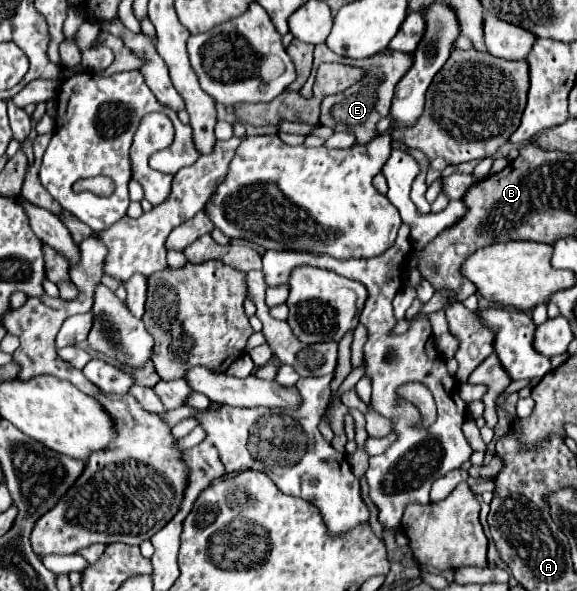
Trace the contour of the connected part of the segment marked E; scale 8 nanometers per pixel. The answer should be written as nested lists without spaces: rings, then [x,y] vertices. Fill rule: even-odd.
[[[324,43],[316,45],[314,51],[314,67],[312,67],[312,75],[316,73],[320,63],[328,63],[328,61],[336,61],[336,63],[344,63],[344,65],[354,65],[354,67],[362,67],[366,69],[366,77],[356,83],[354,87],[346,89],[344,93],[338,95],[330,95],[322,101],[322,113],[320,113],[320,125],[328,125],[334,131],[352,131],[358,139],[358,143],[368,143],[370,139],[378,137],[376,123],[388,115],[390,109],[390,101],[394,97],[394,87],[396,83],[404,77],[404,73],[412,67],[412,53],[400,53],[400,51],[382,51],[380,55],[372,55],[368,59],[344,59],[336,53],[332,53]]]

